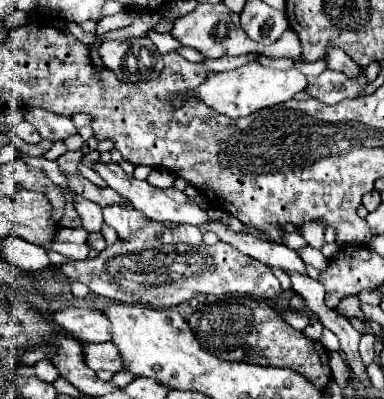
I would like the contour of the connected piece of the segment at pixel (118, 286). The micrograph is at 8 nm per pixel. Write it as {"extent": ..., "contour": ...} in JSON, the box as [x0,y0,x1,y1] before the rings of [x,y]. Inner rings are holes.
{"extent":[59,221,281,309],"contour":[[[149,221],[145,227],[133,231],[127,239],[117,239],[111,247],[105,247],[95,259],[85,259],[85,261],[67,261],[59,267],[65,277],[71,281],[81,281],[85,283],[95,295],[101,295],[109,301],[117,303],[141,303],[147,307],[157,307],[157,309],[169,309],[175,307],[189,297],[201,293],[201,295],[229,295],[229,293],[239,293],[251,299],[273,299],[281,295],[281,285],[277,277],[271,273],[271,269],[253,257],[247,257],[233,249],[231,245],[219,241],[215,245],[207,245],[203,241],[203,235],[199,227],[193,225],[177,225],[177,227],[165,227],[163,223]]]}

